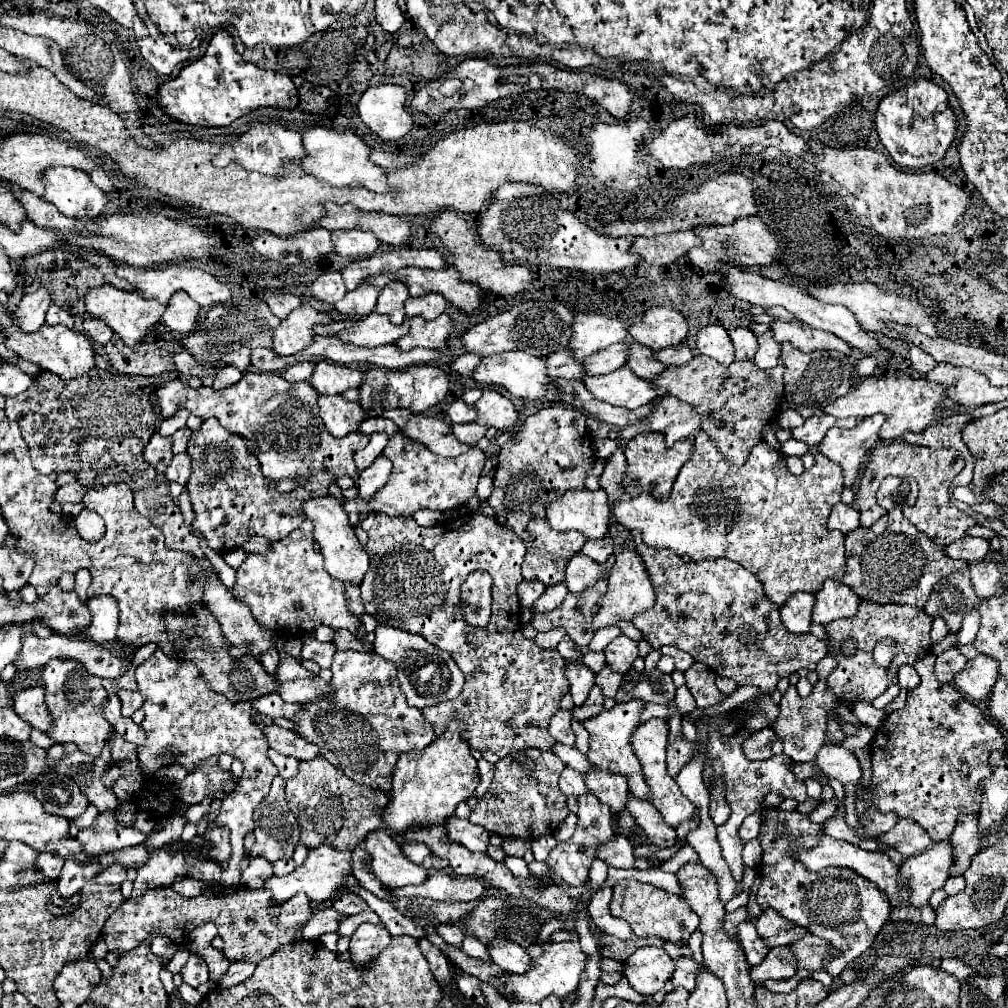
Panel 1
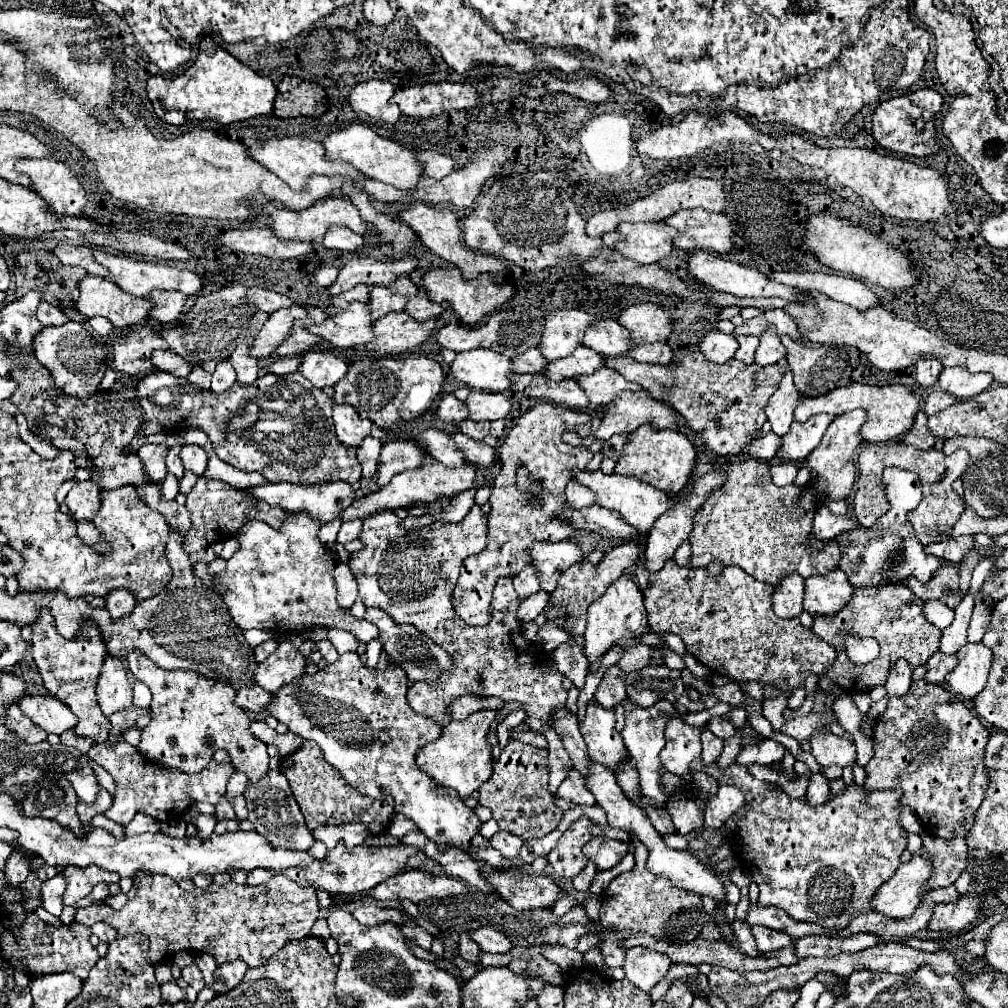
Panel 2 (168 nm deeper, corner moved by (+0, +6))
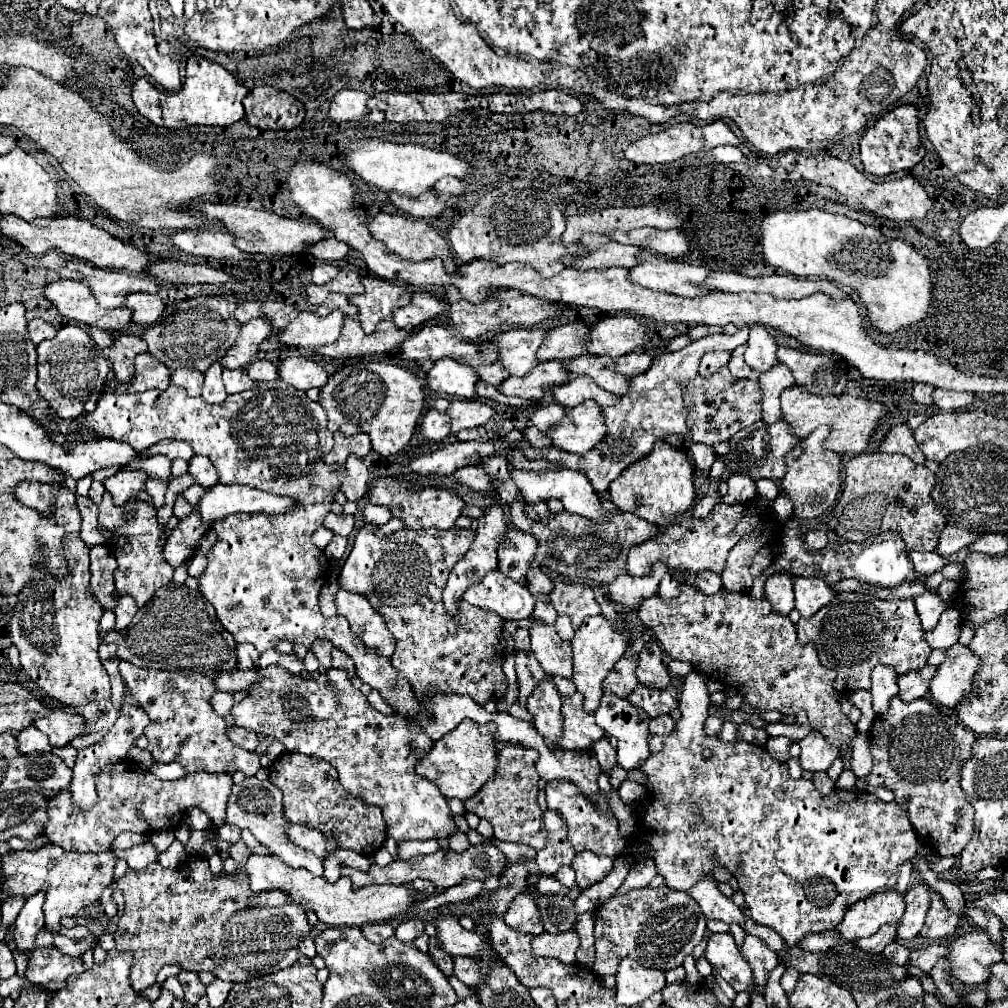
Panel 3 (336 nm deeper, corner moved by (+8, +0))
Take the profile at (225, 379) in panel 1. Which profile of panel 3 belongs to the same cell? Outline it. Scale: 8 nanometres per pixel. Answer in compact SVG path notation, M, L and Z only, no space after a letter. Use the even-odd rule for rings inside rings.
M214 362L206 372L204 372L204 384L202 384L202 398L208 404L222 404L226 400L226 390L222 384L222 364Z

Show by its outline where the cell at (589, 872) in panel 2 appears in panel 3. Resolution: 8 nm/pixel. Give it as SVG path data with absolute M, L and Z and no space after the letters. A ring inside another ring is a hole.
M562 866L560 868L560 872L554 876L562 886L566 886L566 888L574 888L574 870L570 868L570 866Z

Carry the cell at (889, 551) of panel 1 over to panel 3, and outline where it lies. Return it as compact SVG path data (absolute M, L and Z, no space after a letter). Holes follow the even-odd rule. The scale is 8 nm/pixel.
M788 520L783 527L782 541L783 553L764 571L764 576L758 576L758 580L754 580L754 588L750 588L750 598L760 600L764 598L764 586L767 578L775 571L788 571L793 577L804 578L822 578L828 584L836 584L842 578L858 578L866 584L876 584L876 586L898 586L904 580L916 580L916 572L910 564L906 546L900 538L898 532L886 532L880 534L876 538L870 538L870 542L840 542L836 546L830 546L828 550L824 550L824 554L820 552L809 552L806 550L802 541L802 532L796 520Z

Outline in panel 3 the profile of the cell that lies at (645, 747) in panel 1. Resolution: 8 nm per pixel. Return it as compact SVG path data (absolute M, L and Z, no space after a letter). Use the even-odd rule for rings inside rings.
M604 694L594 718L596 718L596 724L600 728L604 728L604 732L608 736L614 736L618 740L618 764L624 770L638 768L640 762L644 762L650 756L650 748L648 748L650 716L646 716L646 712L642 712L642 708L634 708L626 698L620 698L614 694Z

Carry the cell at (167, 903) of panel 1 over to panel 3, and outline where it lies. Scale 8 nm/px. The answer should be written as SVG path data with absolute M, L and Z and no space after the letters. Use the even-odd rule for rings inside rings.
M190 856L180 870L168 870L158 862L152 862L144 870L128 868L116 882L124 892L124 914L118 920L118 930L114 934L116 950L132 954L130 984L134 990L142 992L154 984L156 974L166 964L178 964L182 970L194 972L214 972L222 980L244 982L252 976L264 976L270 972L280 972L296 964L300 952L300 942L310 934L310 924L306 920L300 904L292 902L286 892L250 892L246 884L246 872L236 868L236 874L214 874L208 860L202 856Z

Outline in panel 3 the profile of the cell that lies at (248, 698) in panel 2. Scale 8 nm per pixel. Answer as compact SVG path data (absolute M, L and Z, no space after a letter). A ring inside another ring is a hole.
M216 691L214 694L214 698L210 700L212 702L212 708L216 710L216 714L220 714L222 718L224 716L230 715L230 708L238 702L238 700L242 700L242 698L246 697L246 691L240 692L220 692Z

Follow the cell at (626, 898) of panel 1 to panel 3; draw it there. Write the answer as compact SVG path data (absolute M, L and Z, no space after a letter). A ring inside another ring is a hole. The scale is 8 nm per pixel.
M660 886L656 890L652 888L638 888L630 890L628 894L616 894L610 900L604 902L602 910L596 910L596 962L592 970L600 976L616 974L618 962L622 958L632 958L638 960L644 968L656 968L656 970L672 970L682 964L686 956L692 954L692 950L702 942L706 932L706 918L702 916L698 902L686 894L686 892L676 892L670 890L668 886Z

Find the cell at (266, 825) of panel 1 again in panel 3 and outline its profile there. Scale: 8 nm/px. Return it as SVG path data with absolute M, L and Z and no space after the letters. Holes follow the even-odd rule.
M252 776L246 778L242 784L232 786L232 794L228 798L228 808L226 808L226 824L248 828L264 846L268 846L276 856L280 856L292 868L306 868L314 876L322 876L322 858L298 848L284 836L286 818L282 812L282 792L268 780L258 780L256 776Z

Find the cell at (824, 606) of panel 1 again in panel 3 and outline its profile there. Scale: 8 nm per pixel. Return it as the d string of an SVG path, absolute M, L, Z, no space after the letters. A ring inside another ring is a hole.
M794 578L794 596L796 596L796 610L802 618L814 616L824 604L828 604L836 594L824 580L818 578Z

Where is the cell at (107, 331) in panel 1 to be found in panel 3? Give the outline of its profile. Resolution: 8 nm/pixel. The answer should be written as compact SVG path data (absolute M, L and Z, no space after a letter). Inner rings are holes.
M90 328L88 330L90 332L90 336L92 336L92 340L100 346L100 348L108 348L110 344L112 344L112 336L106 332L106 330L98 330L98 328Z

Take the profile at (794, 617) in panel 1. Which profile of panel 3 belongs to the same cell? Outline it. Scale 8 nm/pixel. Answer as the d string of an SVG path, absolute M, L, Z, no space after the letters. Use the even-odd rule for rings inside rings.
M776 572L766 580L764 590L768 602L772 604L772 610L778 614L788 614L794 608L794 590L792 590L792 578L786 572Z

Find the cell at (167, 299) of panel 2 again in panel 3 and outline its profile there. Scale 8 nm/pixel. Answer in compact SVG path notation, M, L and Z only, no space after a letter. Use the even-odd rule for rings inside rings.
M130 294L126 306L132 310L132 320L136 324L154 324L164 310L160 296L150 294Z

